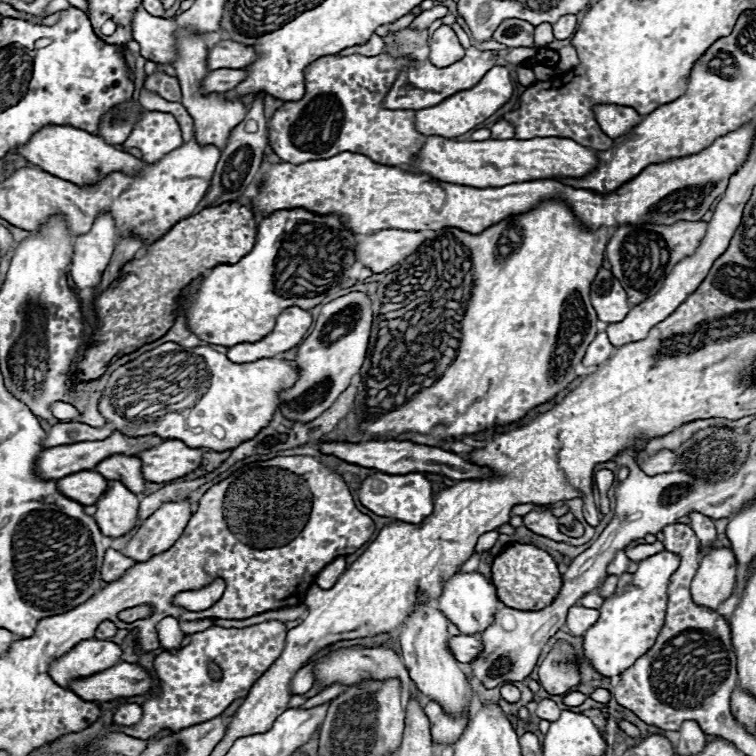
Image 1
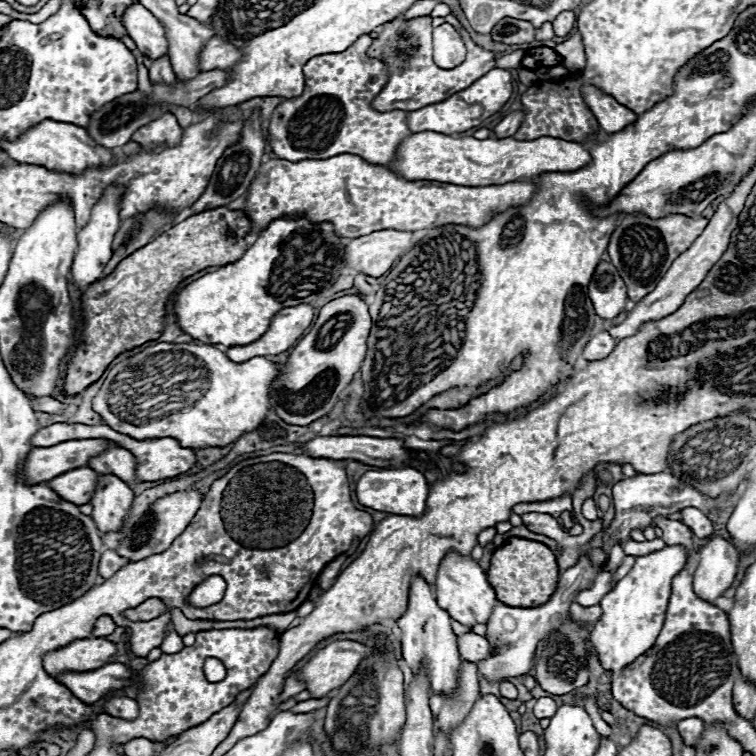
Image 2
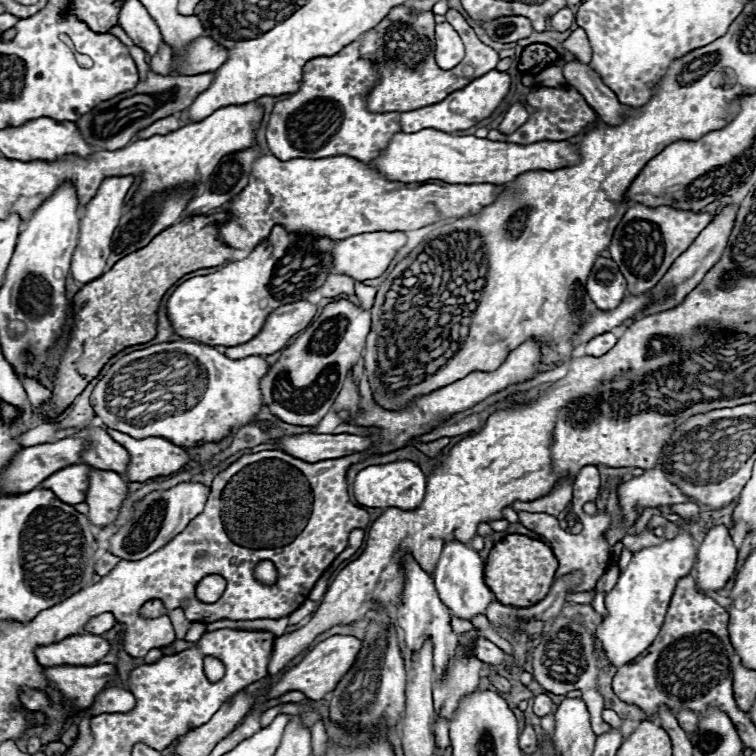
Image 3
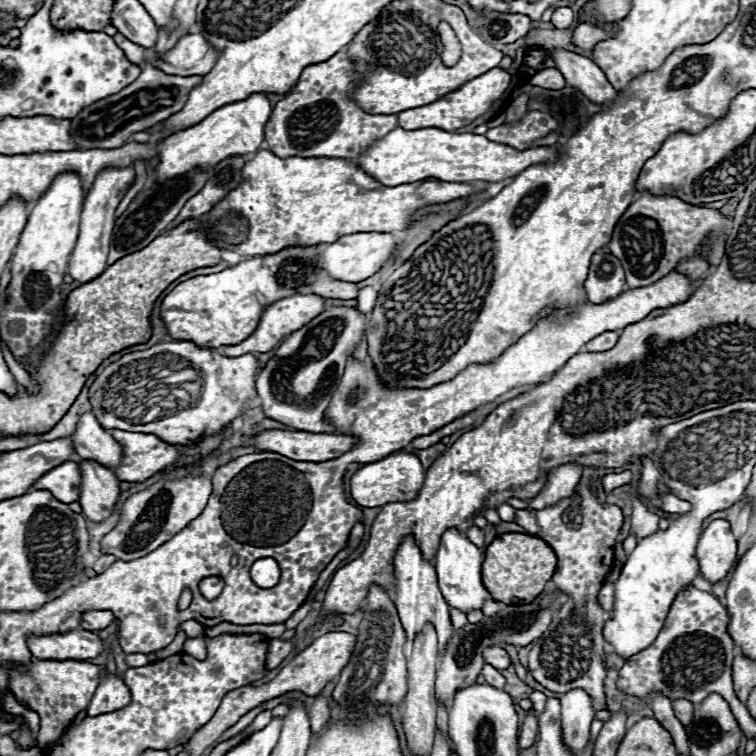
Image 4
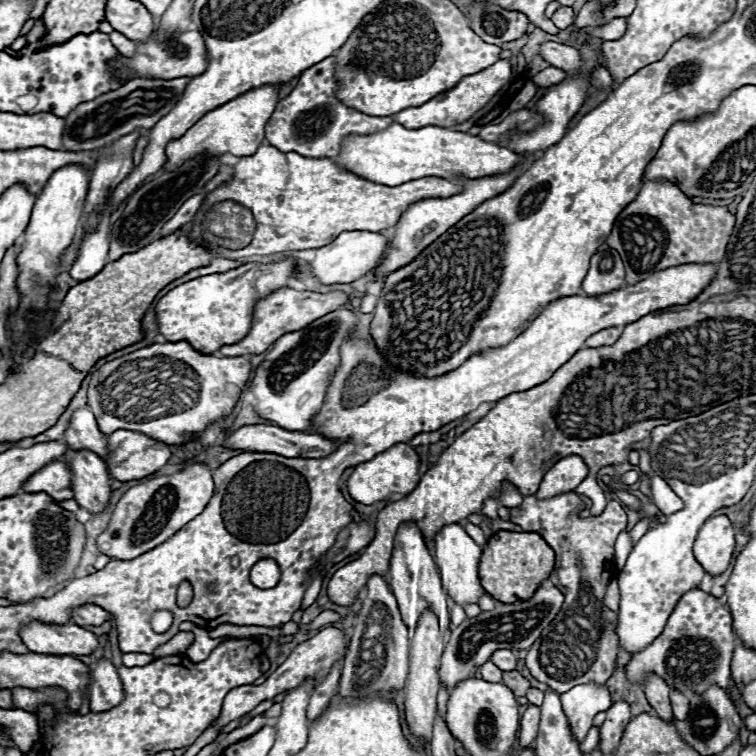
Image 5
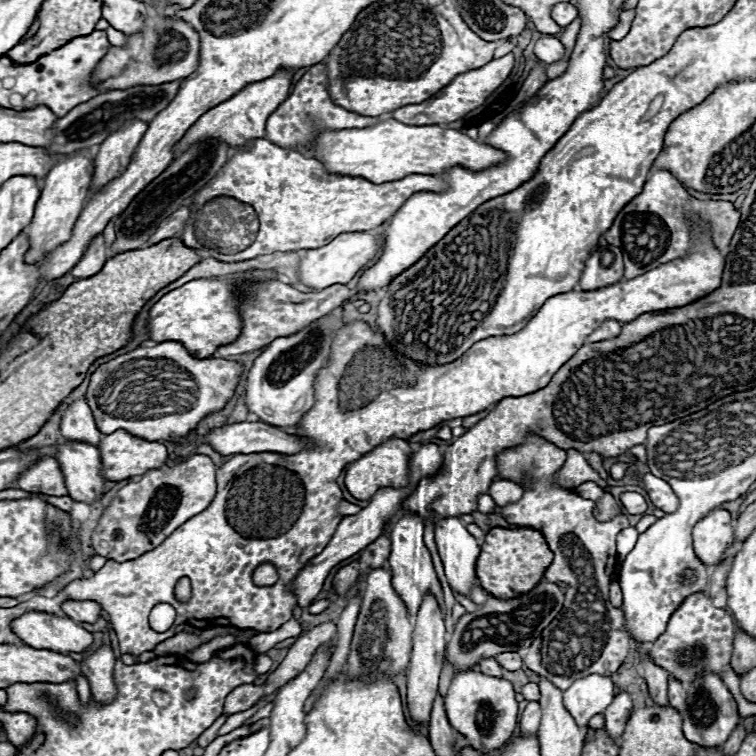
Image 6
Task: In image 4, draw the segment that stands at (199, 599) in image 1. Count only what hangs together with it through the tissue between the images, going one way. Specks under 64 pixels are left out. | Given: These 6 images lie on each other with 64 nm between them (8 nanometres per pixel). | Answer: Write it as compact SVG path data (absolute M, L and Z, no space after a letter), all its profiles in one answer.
M208 576L200 582L200 594L206 598L206 600L214 600L218 598L218 594L222 592L224 588L224 580L218 578L218 576Z

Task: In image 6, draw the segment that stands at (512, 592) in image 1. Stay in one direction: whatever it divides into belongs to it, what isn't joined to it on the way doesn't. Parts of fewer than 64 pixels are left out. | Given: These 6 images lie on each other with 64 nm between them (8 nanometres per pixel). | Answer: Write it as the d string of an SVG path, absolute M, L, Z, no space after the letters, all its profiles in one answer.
M492 528L486 534L486 542L482 544L482 552L476 562L476 574L478 574L480 586L488 594L500 600L510 600L530 592L544 578L544 572L552 564L552 558L554 554L538 530Z

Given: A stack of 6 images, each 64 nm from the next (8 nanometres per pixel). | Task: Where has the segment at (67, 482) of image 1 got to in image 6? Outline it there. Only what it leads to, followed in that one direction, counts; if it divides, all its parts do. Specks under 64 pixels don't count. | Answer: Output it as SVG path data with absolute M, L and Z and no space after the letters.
M46 456L32 464L20 478L18 488L34 494L46 494L46 496L66 496L66 484L64 474L60 470L60 464L56 458Z

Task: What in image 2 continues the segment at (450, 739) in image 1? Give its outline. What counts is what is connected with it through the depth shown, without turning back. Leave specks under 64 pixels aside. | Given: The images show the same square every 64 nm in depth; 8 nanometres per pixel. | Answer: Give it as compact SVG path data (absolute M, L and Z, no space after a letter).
M464 662L460 666L460 684L454 696L430 694L430 710L434 718L434 732L452 734L470 712L472 704L478 700L478 670L474 662Z

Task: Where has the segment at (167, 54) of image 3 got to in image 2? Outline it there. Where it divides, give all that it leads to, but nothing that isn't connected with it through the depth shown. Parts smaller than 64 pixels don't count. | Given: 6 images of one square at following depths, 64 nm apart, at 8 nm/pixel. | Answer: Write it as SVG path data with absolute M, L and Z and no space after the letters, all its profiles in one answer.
M166 56L154 60L154 64L150 68L150 82L152 84L176 84L176 76L174 76L170 60Z

